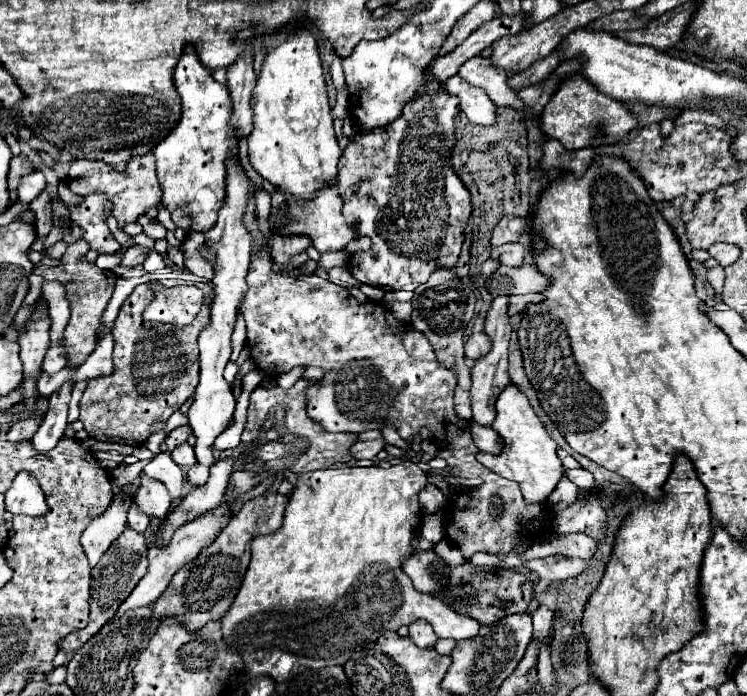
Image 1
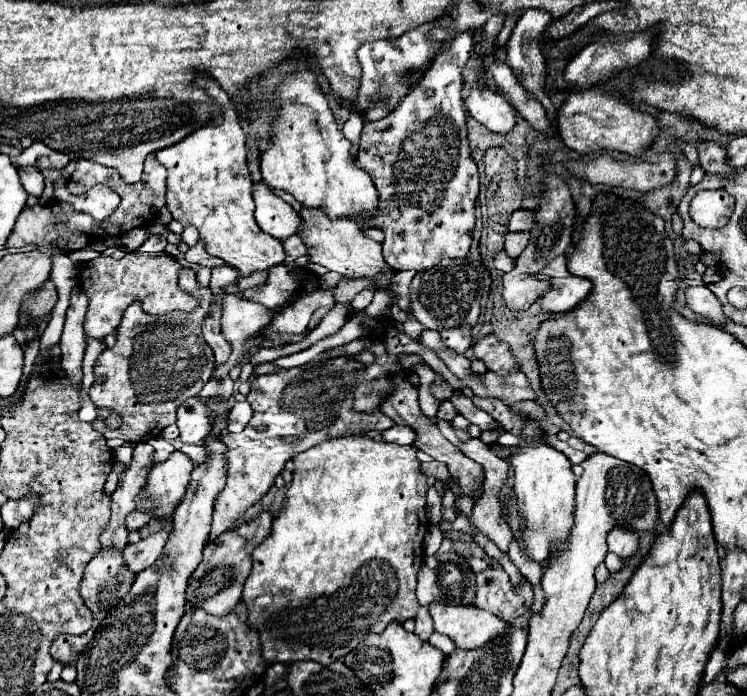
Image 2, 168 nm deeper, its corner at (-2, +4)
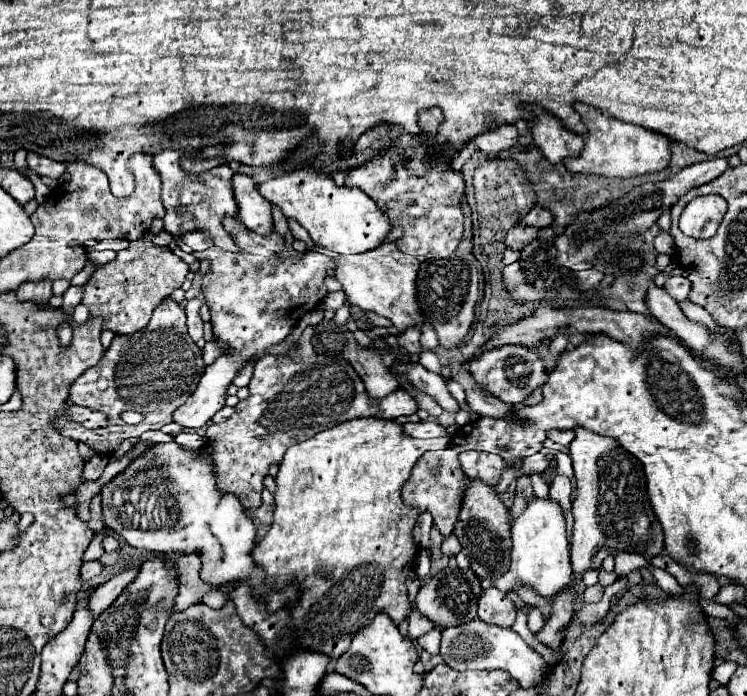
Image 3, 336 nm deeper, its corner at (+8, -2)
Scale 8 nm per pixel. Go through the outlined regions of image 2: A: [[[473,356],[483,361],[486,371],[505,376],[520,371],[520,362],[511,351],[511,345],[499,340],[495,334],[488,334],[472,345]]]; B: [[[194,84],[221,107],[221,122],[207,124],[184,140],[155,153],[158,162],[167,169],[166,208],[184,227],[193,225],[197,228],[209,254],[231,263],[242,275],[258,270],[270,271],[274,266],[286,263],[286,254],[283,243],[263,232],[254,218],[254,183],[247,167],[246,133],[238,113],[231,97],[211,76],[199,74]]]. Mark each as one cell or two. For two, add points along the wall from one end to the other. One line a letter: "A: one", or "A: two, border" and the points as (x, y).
A: one
B: one

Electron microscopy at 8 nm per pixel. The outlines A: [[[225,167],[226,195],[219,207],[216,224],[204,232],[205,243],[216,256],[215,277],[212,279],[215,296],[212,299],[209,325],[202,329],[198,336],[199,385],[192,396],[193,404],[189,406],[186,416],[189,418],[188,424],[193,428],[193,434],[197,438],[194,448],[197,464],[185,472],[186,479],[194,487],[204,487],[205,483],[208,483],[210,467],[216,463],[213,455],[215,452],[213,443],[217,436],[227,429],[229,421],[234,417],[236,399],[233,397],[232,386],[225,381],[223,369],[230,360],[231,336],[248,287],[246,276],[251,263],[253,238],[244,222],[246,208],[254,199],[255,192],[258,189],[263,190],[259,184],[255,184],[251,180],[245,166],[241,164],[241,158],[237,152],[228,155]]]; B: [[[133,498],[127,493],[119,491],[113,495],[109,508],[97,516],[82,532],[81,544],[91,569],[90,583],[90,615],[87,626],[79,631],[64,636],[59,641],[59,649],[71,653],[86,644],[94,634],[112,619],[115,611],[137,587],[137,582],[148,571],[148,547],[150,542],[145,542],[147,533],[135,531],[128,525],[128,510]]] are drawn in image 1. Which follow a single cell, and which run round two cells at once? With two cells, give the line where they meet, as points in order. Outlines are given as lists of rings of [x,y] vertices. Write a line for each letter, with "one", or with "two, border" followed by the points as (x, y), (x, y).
A: one
B: two, border (128, 525), (108, 546), (92, 569)

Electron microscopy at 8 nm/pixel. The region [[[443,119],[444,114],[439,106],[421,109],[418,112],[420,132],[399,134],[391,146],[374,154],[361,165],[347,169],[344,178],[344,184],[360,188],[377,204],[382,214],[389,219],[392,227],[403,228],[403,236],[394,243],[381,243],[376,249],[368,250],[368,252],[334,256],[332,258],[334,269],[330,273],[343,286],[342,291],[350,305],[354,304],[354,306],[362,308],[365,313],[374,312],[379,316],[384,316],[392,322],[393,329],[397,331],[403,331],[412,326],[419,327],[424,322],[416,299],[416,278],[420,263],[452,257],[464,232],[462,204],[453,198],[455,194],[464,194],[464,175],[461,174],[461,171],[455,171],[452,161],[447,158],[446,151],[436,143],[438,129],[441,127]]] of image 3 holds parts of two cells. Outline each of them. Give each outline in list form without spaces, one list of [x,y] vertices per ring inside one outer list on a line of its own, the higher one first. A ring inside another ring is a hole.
[[[439,106],[421,109],[418,112],[420,132],[417,134],[399,134],[391,146],[387,146],[385,150],[374,154],[372,158],[361,165],[347,169],[344,178],[344,184],[360,188],[377,204],[382,214],[389,219],[392,227],[400,226],[403,228],[403,236],[394,243],[401,253],[410,254],[410,256],[417,258],[419,263],[452,257],[464,232],[462,204],[453,198],[455,194],[464,194],[464,175],[461,174],[461,171],[455,171],[452,161],[447,158],[446,151],[436,143],[438,129],[441,127],[443,119],[444,114]]]
[[[381,243],[374,250],[354,255],[337,255],[332,258],[332,276],[343,286],[348,303],[367,312],[384,316],[392,322],[393,329],[403,331],[424,322],[416,299],[416,278],[420,268],[417,258],[403,254],[395,243]]]

